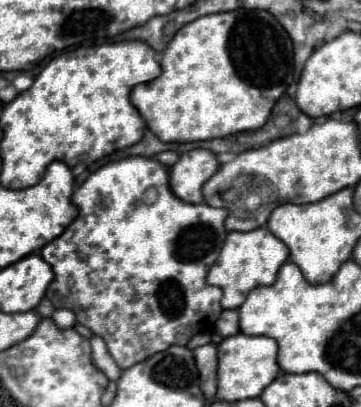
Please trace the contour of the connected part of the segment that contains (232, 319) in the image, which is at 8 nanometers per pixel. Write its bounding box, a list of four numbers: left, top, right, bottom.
[216,310,240,336]

